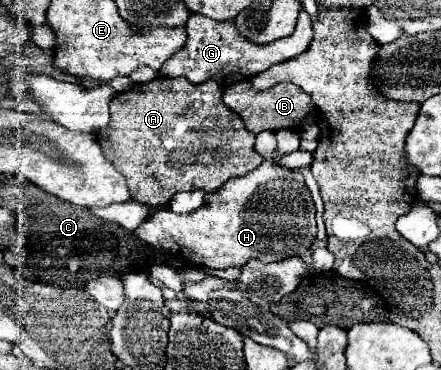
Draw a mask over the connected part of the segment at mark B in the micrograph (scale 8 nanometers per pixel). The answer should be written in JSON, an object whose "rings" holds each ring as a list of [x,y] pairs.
{"rings":[[[240,81],[240,83],[230,85],[224,91],[224,103],[232,111],[236,111],[242,117],[246,129],[256,135],[262,131],[278,131],[280,127],[288,127],[292,131],[302,131],[304,125],[316,121],[316,113],[318,113],[312,99],[300,87],[290,85],[290,83],[280,83],[266,91],[254,91],[248,81]]]}

